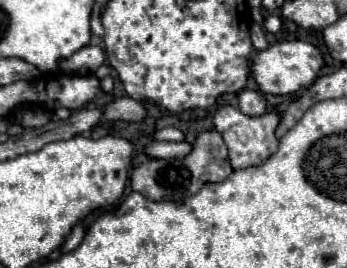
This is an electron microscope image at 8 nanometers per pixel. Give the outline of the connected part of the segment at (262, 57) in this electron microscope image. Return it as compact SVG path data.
M303 40L271 44L267 50L255 52L253 64L251 64L251 72L253 72L261 92L277 94L277 96L293 94L299 88L305 88L305 86L313 84L313 80L317 78L321 68L323 68L321 50L317 46L313 46L313 44L309 44L309 42L303 42Z

